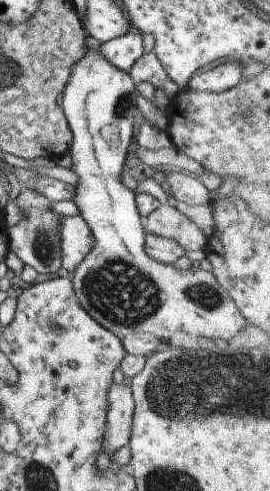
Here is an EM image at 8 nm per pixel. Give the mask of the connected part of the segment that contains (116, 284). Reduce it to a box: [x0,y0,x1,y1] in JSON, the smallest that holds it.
[60,41,246,341]

